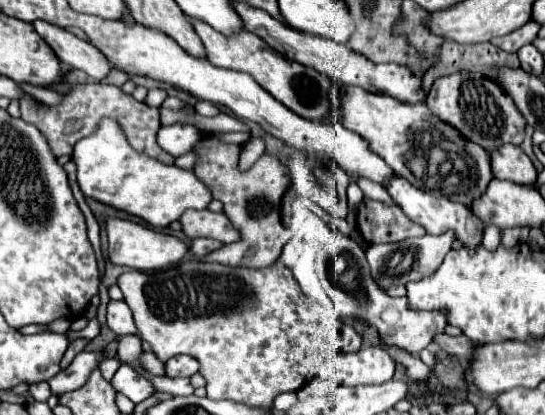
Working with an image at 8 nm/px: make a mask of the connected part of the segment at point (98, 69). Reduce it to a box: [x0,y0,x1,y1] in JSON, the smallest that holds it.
[33,20,111,82]

